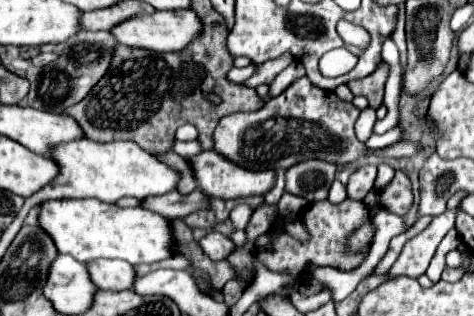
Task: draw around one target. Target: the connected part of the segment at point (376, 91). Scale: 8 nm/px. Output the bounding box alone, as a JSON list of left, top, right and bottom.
[348,62,388,108]

